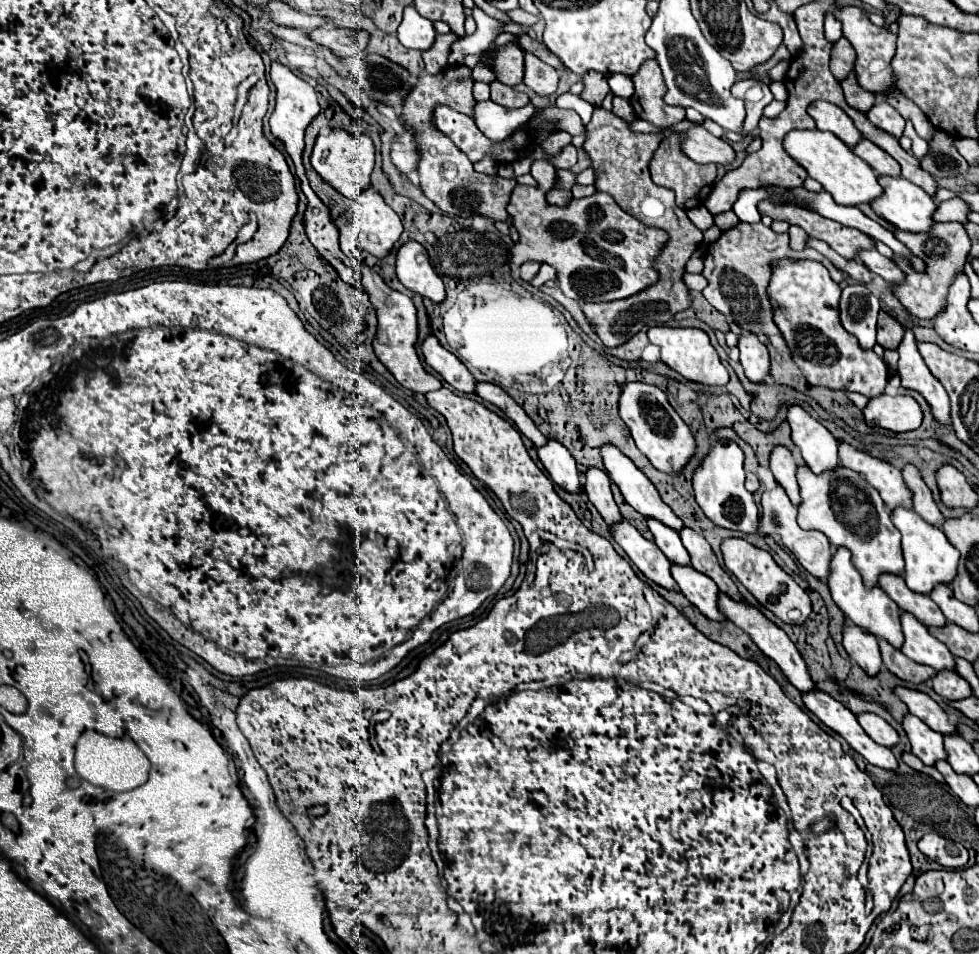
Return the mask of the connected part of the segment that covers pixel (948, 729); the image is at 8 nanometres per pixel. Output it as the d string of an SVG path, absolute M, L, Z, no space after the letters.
M897 687L895 695L899 699L905 701L905 705L909 707L909 711L919 717L921 721L925 721L933 731L941 733L941 735L953 735L957 733L957 725L951 723L945 715L945 711L925 693L909 689L909 687Z

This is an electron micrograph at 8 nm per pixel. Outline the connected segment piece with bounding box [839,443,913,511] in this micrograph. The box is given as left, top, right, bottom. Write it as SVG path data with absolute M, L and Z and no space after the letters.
M839 443L839 459L843 467L863 475L863 479L867 479L867 483L871 483L871 487L879 491L889 511L893 511L895 507L913 509L911 489L903 483L899 469L871 455L865 455L847 443Z

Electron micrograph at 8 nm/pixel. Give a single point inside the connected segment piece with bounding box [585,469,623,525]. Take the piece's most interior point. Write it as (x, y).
(597, 485)

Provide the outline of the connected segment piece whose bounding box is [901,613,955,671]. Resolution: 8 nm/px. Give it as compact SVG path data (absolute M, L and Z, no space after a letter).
M901 613L901 627L905 633L903 653L915 663L929 665L935 671L955 671L955 657L943 647L941 641L931 637L925 625L921 625L911 613Z

